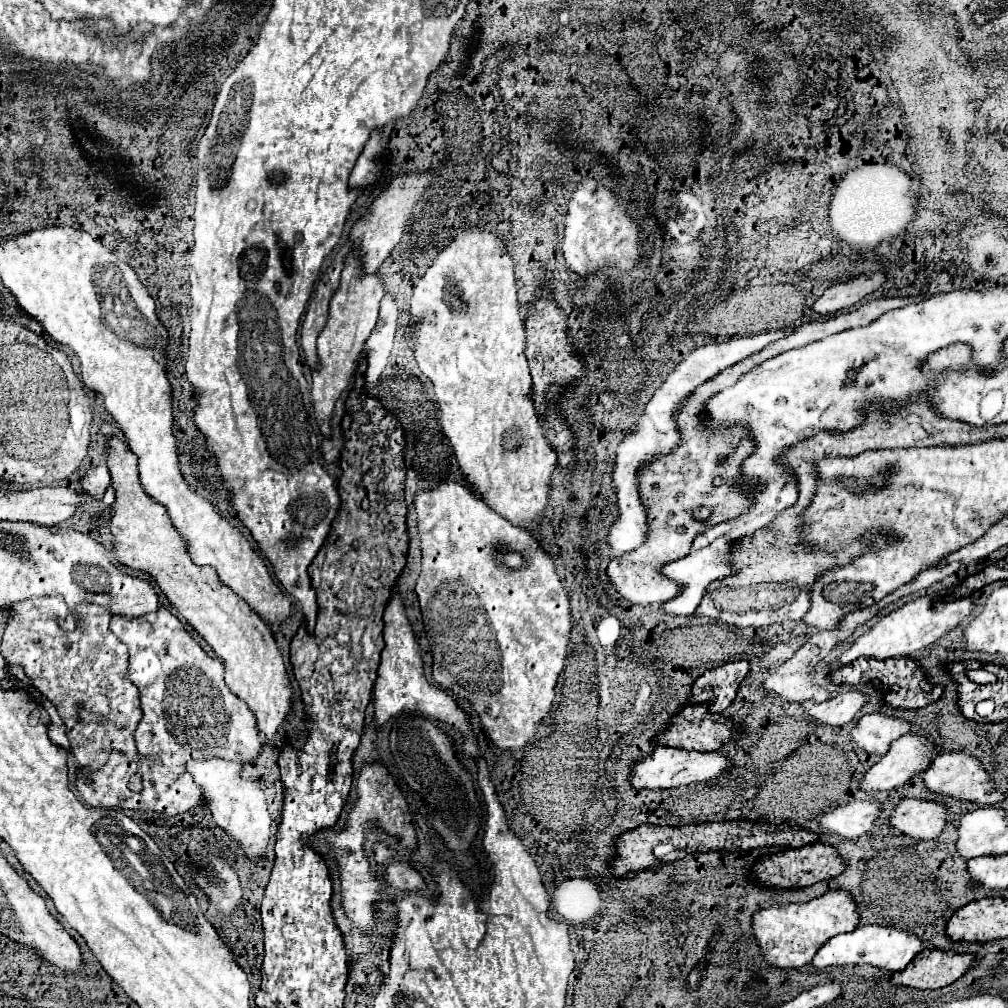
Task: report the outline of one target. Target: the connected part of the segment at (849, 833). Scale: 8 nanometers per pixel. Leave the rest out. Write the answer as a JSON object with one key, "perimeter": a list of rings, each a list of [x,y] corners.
{"perimeter":[[[852,800],[838,806],[830,814],[822,816],[820,828],[836,834],[842,840],[854,840],[872,828],[872,822],[880,814],[880,802],[876,800]]]}

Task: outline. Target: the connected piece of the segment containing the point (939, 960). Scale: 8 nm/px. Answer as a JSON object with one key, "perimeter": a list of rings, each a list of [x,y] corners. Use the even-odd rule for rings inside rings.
{"perimeter":[[[922,950],[902,972],[892,974],[892,984],[918,990],[942,988],[958,980],[972,964],[970,954],[952,954],[940,950]]]}

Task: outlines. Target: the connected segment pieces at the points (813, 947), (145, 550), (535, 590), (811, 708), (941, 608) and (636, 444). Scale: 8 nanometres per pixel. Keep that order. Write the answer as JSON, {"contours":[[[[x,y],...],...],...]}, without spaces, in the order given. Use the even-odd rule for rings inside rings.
{"contours":[[[[832,890],[820,898],[804,904],[782,904],[768,906],[752,916],[752,934],[760,946],[762,958],[776,968],[802,968],[810,964],[816,950],[832,936],[854,930],[858,924],[858,914],[854,900],[846,892]]],[[[118,438],[110,440],[108,468],[112,474],[112,484],[116,488],[112,518],[116,560],[130,568],[150,572],[166,598],[224,660],[226,684],[234,694],[248,702],[250,710],[256,714],[258,730],[268,740],[274,738],[278,726],[290,710],[292,688],[286,676],[282,654],[268,624],[262,622],[240,596],[234,596],[234,592],[230,592],[226,584],[218,584],[218,576],[214,576],[212,568],[198,566],[190,560],[190,554],[186,552],[186,542],[182,540],[182,534],[174,528],[166,508],[162,508],[162,504],[158,504],[144,492],[138,480],[136,456]]],[[[460,484],[422,492],[418,496],[416,512],[418,512],[418,532],[420,532],[420,540],[422,540],[422,570],[420,570],[420,578],[416,582],[416,594],[418,594],[422,616],[424,616],[426,636],[432,644],[432,656],[434,656],[432,676],[440,686],[448,688],[452,694],[456,694],[456,696],[460,696],[472,704],[472,708],[478,712],[478,716],[484,724],[484,732],[492,738],[492,742],[498,748],[520,750],[520,748],[524,748],[524,744],[528,740],[532,740],[532,736],[536,732],[536,724],[542,718],[546,718],[546,714],[550,712],[550,706],[554,700],[556,678],[558,678],[560,670],[564,668],[566,644],[570,640],[570,606],[568,606],[566,590],[554,572],[556,566],[554,566],[552,558],[546,556],[546,552],[542,552],[538,548],[538,544],[536,544],[534,536],[530,536],[530,532],[522,532],[522,528],[514,528],[514,524],[510,524],[508,520],[502,520],[496,512],[490,512],[490,508],[486,508],[486,504],[482,500],[476,500]],[[500,542],[510,544],[510,548],[518,548],[518,552],[526,552],[526,568],[520,568],[518,572],[514,572],[512,568],[502,568],[502,564],[498,564],[498,560],[494,560],[494,550],[492,550],[494,544],[500,544]]],[[[846,692],[838,694],[826,702],[802,702],[802,710],[814,718],[816,722],[824,726],[844,726],[852,722],[858,714],[858,710],[866,704],[866,696],[860,692]]],[[[922,596],[914,602],[904,604],[902,608],[890,612],[888,616],[880,618],[868,632],[858,636],[854,644],[836,660],[828,664],[830,670],[846,666],[862,656],[870,656],[874,660],[886,660],[892,656],[910,656],[916,650],[922,650],[930,644],[934,644],[940,636],[944,636],[948,630],[952,630],[958,622],[962,622],[972,612],[972,600],[952,600],[952,602],[938,602],[938,596]],[[934,602],[934,604],[932,604]]],[[[780,330],[780,332],[764,332],[764,334],[756,334],[756,336],[734,336],[722,344],[708,344],[708,346],[700,346],[696,350],[692,350],[684,360],[680,360],[674,370],[666,376],[666,380],[658,386],[658,390],[650,396],[642,416],[638,418],[638,424],[628,430],[624,434],[624,438],[620,440],[620,446],[616,450],[616,460],[614,460],[614,468],[612,468],[612,490],[616,494],[616,508],[618,508],[618,516],[612,522],[612,526],[608,528],[606,534],[606,544],[614,550],[616,556],[622,556],[624,552],[630,552],[634,548],[638,548],[644,542],[646,536],[646,512],[644,506],[640,504],[638,492],[636,492],[636,468],[654,458],[654,456],[666,456],[670,454],[670,450],[674,448],[674,444],[680,440],[680,432],[676,428],[676,422],[672,420],[672,412],[674,408],[702,382],[710,380],[712,376],[716,376],[720,370],[740,362],[742,358],[760,352],[766,344],[784,338],[790,330]]]]}

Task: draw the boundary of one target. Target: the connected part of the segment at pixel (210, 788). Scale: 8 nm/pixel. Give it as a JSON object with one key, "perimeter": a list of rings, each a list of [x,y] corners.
{"perimeter":[[[222,758],[190,760],[186,762],[186,770],[192,774],[194,782],[204,790],[204,802],[214,814],[214,822],[226,832],[230,832],[240,842],[246,854],[250,854],[252,858],[264,856],[272,820],[266,810],[264,792],[260,790],[256,780],[246,780],[242,776],[242,764]]]}

